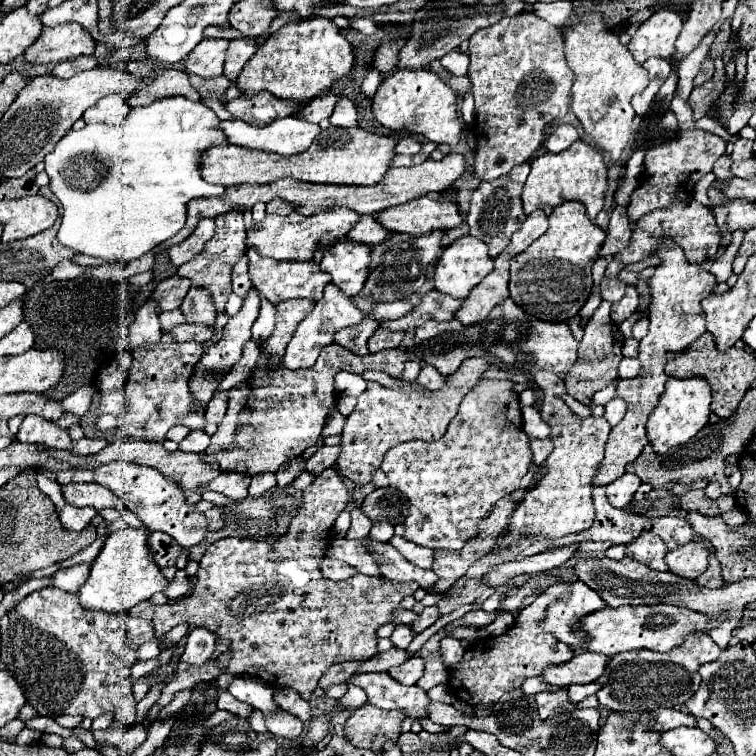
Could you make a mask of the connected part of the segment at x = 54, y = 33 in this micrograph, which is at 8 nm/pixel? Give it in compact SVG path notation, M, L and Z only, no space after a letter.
M68 22L58 28L44 28L42 36L24 52L30 64L56 64L82 54L94 54L94 38L78 24Z

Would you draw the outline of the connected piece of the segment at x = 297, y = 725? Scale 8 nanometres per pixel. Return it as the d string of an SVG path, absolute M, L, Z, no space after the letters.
M284 712L266 716L266 726L268 726L270 734L282 736L282 738L289 740L297 739L304 730L304 724L298 718L290 716L290 714L284 714Z

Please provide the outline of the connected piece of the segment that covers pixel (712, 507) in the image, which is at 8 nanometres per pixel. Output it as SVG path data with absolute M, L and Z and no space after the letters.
M704 490L686 492L684 496L680 496L680 504L682 504L682 510L698 512L702 516L722 516L722 512L718 510L718 504L710 498L706 498Z

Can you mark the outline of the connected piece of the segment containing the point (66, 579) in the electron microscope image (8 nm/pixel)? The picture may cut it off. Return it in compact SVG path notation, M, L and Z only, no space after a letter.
M84 562L84 564L76 564L70 568L62 568L54 574L54 586L62 588L66 592L78 592L78 588L88 580L90 568L94 562Z

